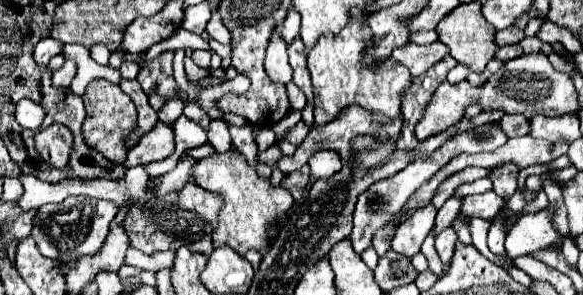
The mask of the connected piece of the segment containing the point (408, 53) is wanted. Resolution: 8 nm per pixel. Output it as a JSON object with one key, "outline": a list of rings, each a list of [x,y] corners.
{"outline":[[[435,41],[433,45],[425,45],[425,47],[407,43],[405,47],[397,47],[393,51],[393,57],[401,65],[405,65],[413,77],[425,73],[425,69],[443,61],[447,55],[449,55],[449,47],[443,45],[441,41]]]}

